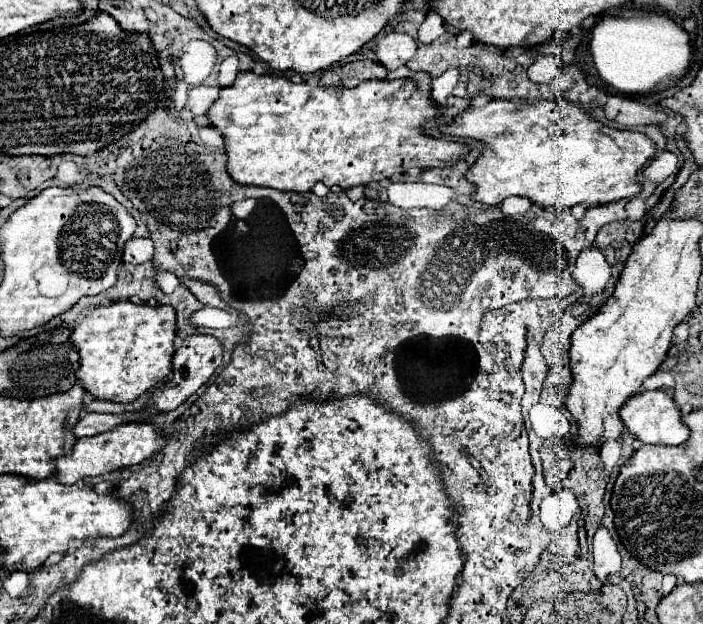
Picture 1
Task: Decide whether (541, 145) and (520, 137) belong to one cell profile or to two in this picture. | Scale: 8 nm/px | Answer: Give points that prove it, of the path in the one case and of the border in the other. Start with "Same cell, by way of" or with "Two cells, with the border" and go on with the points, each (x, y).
Same cell, by way of (539, 151)

